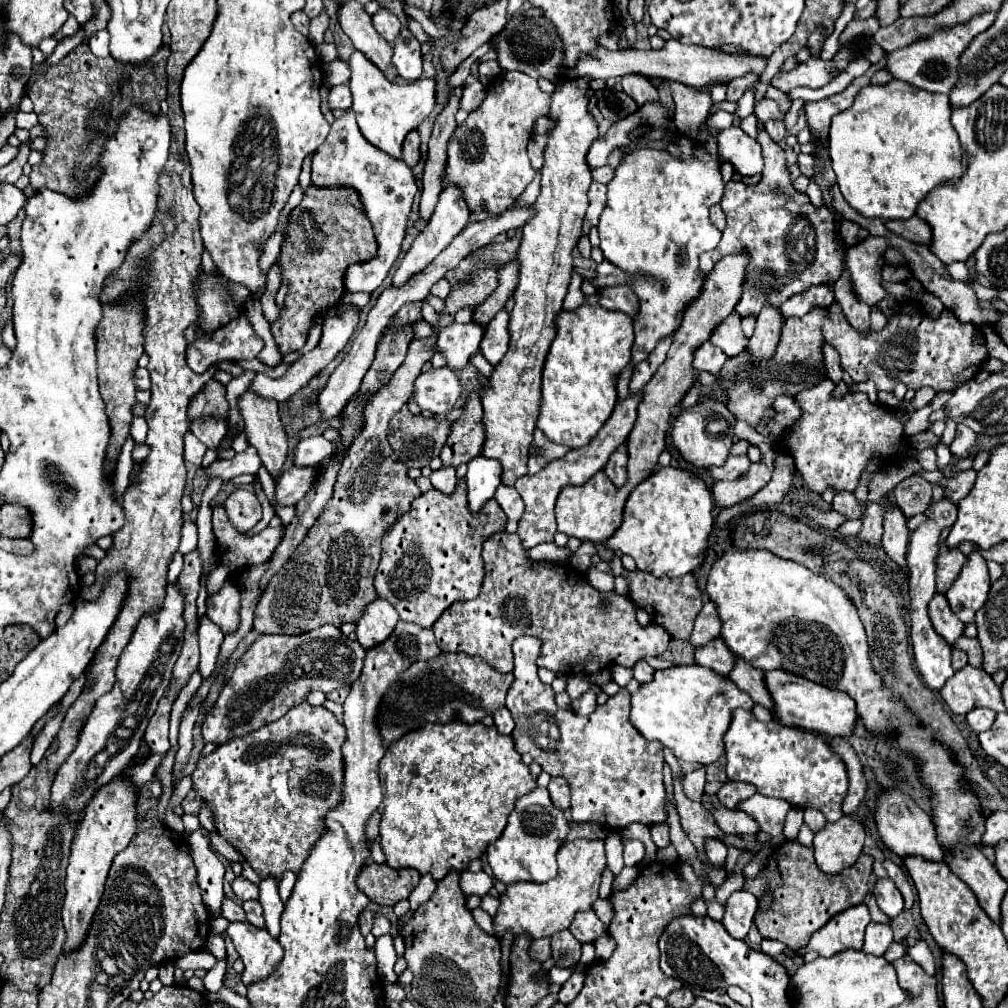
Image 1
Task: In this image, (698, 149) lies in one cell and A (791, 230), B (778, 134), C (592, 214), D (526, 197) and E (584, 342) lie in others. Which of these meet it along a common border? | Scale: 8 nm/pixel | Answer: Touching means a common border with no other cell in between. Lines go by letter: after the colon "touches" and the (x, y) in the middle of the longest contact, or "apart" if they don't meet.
A: touches (707, 251)
B: apart
C: touches (604, 206)
D: apart
E: touches (633, 339)

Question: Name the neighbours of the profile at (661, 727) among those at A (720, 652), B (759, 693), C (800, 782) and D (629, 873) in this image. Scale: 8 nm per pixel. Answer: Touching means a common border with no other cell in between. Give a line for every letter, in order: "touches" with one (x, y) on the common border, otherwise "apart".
A: touches (711, 669)
B: touches (741, 689)
C: touches (729, 727)
D: apart

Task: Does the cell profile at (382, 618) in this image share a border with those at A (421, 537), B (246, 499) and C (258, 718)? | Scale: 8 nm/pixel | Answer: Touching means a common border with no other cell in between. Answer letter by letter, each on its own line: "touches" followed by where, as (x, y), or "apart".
A: touches (391, 604)
B: apart
C: touches (360, 644)

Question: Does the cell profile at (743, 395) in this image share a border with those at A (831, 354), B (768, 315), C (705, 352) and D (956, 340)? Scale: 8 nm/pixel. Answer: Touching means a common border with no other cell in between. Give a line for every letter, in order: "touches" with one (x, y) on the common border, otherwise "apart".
A: touches (823, 360)
B: touches (774, 348)
C: touches (722, 366)
D: touches (821, 326)

